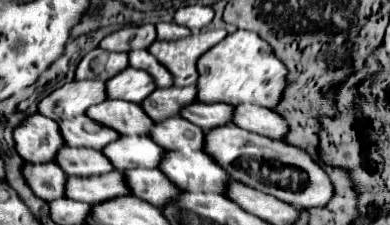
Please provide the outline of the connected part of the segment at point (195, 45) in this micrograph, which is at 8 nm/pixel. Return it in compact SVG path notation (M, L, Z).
M226 30L196 32L172 42L156 40L148 52L174 76L174 86L194 86L198 80L196 60L226 36Z

